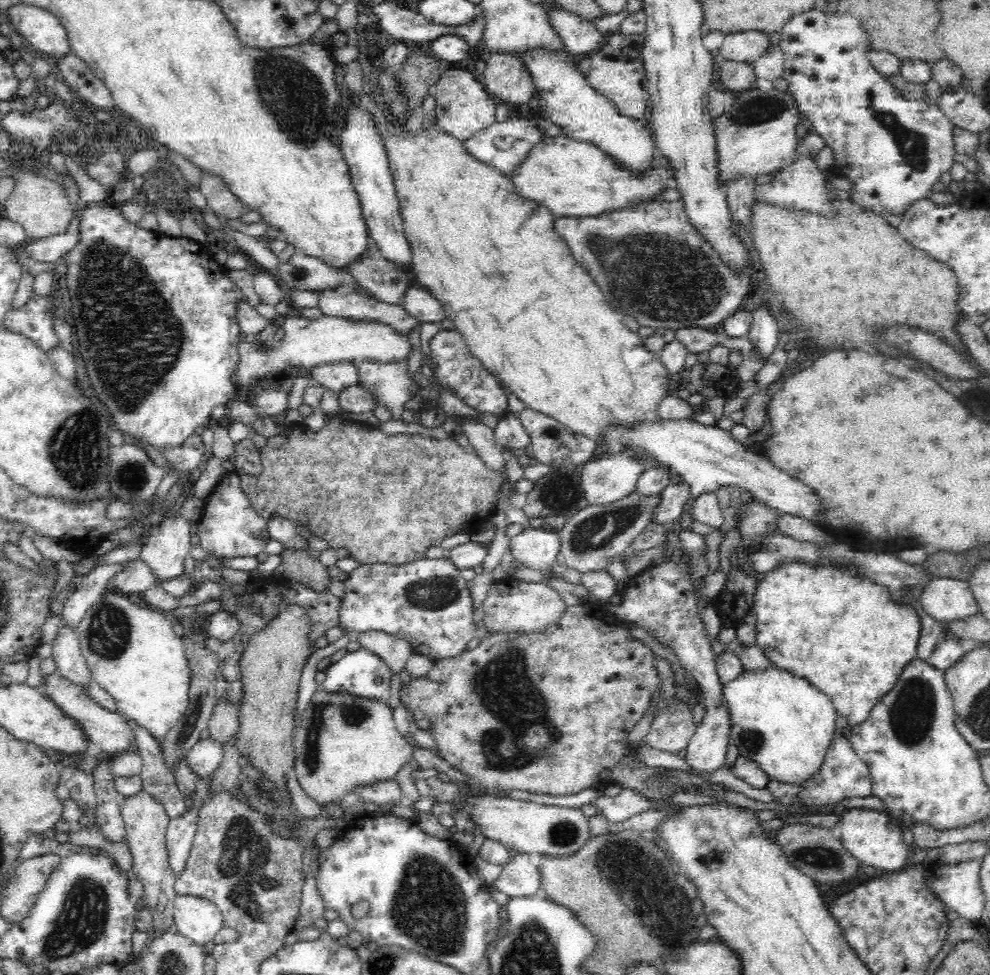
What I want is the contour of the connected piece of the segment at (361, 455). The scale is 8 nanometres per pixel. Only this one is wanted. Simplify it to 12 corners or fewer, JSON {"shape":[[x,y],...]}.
{"shape":[[330,417],[267,440],[240,486],[361,565],[494,513],[507,470]]}

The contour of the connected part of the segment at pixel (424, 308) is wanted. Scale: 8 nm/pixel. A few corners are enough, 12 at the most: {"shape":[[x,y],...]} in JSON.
{"shape":[[420,286],[406,290],[402,307],[421,322],[442,322],[442,303]]}

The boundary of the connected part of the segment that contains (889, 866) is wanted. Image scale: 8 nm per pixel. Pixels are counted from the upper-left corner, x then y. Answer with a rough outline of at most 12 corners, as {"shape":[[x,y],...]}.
{"shape":[[845,810],[843,846],[865,866],[909,866],[904,829],[886,813]]}

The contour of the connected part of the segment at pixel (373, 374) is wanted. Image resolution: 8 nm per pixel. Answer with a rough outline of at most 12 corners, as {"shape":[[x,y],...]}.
{"shape":[[408,363],[358,365],[358,387],[372,402],[407,417],[419,383]]}

